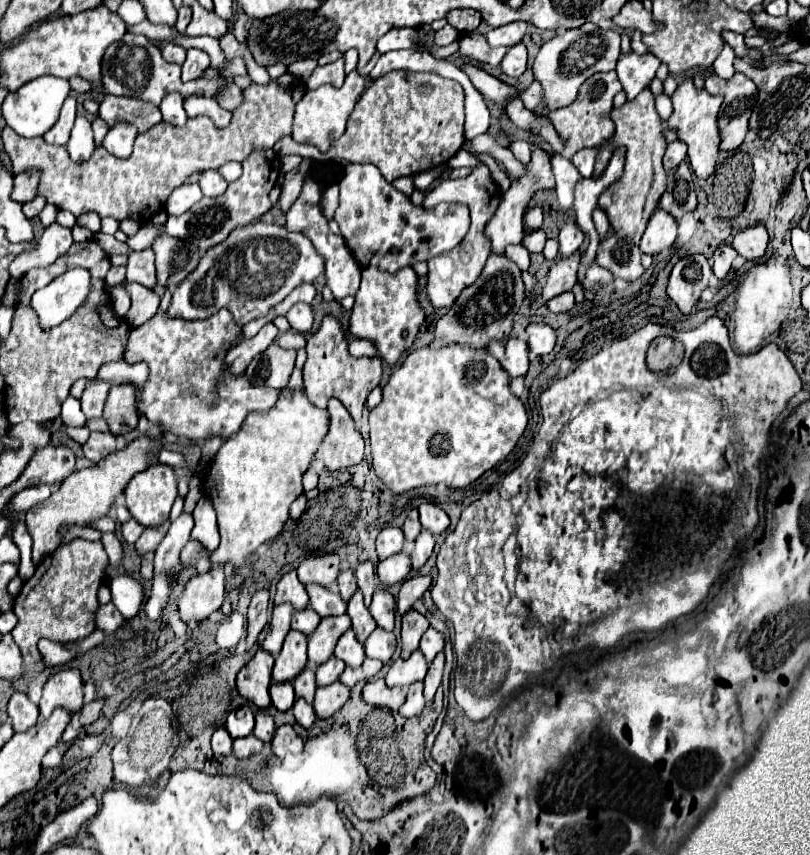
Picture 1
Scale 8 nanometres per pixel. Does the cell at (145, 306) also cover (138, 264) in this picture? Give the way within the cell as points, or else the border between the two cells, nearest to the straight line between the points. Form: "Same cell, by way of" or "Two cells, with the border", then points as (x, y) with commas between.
Two cells, with the border (125, 289), (127, 284), (137, 282), (139, 284), (142, 284), (143, 286), (146, 286), (147, 288), (157, 290)

